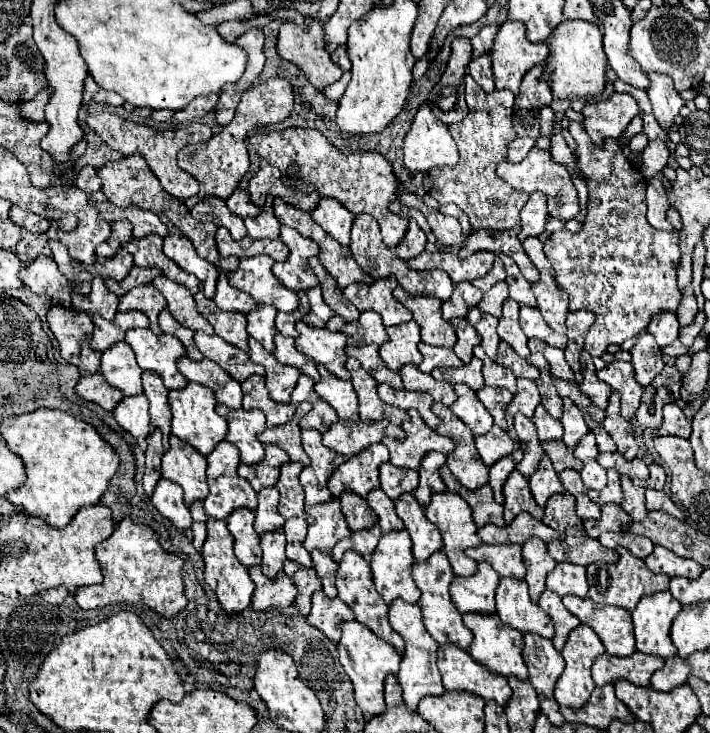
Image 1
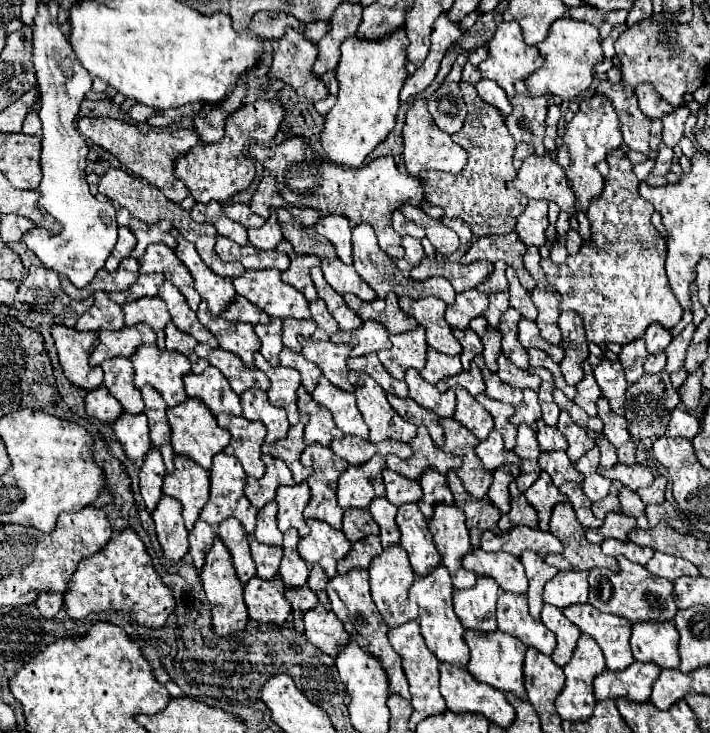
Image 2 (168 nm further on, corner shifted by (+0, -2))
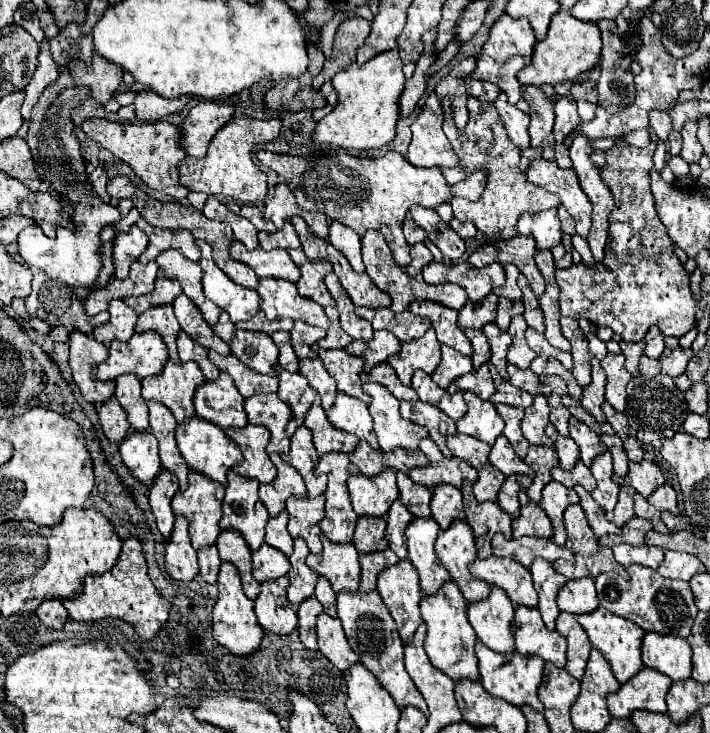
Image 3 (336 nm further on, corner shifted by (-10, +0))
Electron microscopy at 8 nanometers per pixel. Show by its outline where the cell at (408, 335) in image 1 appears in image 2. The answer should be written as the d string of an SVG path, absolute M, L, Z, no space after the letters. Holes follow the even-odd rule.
M418 325L414 331L406 331L400 335L390 335L392 347L384 349L378 353L382 365L386 367L386 371L396 377L396 379L404 379L406 369L414 367L414 369L422 369L426 363L426 339L424 339L424 331Z

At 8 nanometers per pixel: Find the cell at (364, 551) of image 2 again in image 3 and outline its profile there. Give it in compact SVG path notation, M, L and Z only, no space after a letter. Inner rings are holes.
M392 549L380 551L380 553L368 553L360 555L360 569L362 569L362 581L360 581L360 591L374 591L376 589L376 579L378 573L384 571L390 565L396 565L396 553Z

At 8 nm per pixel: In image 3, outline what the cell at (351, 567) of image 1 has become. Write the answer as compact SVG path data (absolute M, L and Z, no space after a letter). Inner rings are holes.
M376 591L340 593L338 595L338 617L342 621L342 629L344 629L344 635L352 651L360 657L360 663L378 679L378 683L392 695L396 705L400 709L408 705L418 707L428 717L428 707L424 705L424 699L420 697L420 693L416 693L416 687L412 685L412 679L408 677L404 669L404 645L396 633L396 623L392 621L388 607L384 607L380 601L380 595Z

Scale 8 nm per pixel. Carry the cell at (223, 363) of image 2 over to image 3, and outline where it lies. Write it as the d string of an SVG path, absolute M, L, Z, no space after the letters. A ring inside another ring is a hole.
M210 353L208 357L220 371L226 371L234 379L234 385L242 393L242 397L252 397L252 395L258 395L258 393L276 393L278 391L276 375L274 377L272 375L260 375L260 373L248 369L242 361L238 361L232 355L222 357L218 353Z

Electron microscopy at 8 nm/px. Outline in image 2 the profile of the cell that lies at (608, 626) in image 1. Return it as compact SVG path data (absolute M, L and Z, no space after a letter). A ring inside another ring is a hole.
M590 603L570 605L564 609L564 615L586 635L594 637L600 645L606 667L612 671L628 667L634 657L630 651L630 627L628 619L622 619L612 613L600 613Z

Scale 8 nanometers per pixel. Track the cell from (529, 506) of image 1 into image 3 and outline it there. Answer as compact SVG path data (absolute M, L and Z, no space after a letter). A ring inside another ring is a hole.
M528 503L520 509L520 517L514 519L512 523L512 531L514 537L524 537L524 535L534 535L534 537L544 537L550 539L552 537L552 523L546 517L546 513L540 509L540 505L536 503Z

